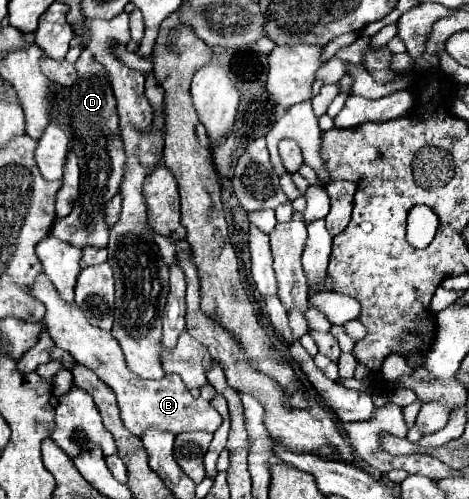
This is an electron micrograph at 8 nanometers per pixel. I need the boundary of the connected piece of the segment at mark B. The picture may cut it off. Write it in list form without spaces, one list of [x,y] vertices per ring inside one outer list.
[[[40,272],[36,277],[36,282],[32,288],[32,296],[38,298],[46,306],[46,326],[50,332],[50,338],[58,348],[68,350],[74,360],[88,370],[92,370],[104,384],[108,384],[114,394],[118,396],[118,406],[120,406],[120,416],[124,426],[136,434],[142,436],[146,430],[156,428],[164,430],[170,434],[182,434],[182,432],[194,432],[194,430],[204,430],[204,432],[216,432],[222,424],[220,414],[212,408],[210,402],[202,400],[200,396],[194,398],[190,390],[186,390],[182,378],[178,374],[166,374],[160,380],[144,380],[138,378],[136,374],[130,372],[126,366],[126,358],[122,354],[122,348],[118,346],[116,338],[110,332],[100,330],[98,326],[92,326],[82,310],[76,306],[70,306],[62,302],[60,294],[54,290],[52,282],[44,272]]]

